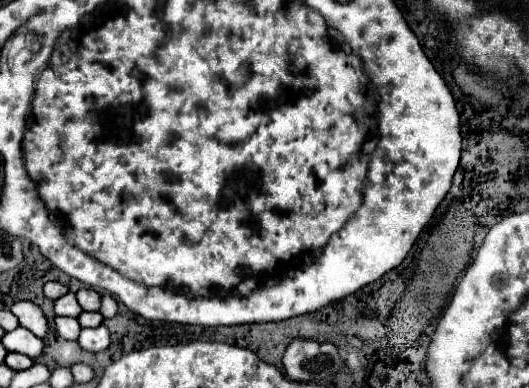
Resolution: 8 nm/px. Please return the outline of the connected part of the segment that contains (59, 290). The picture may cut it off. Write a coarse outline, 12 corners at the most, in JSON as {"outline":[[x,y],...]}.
{"outline":[[46,282],[44,294],[58,300],[68,292],[60,282]]}

